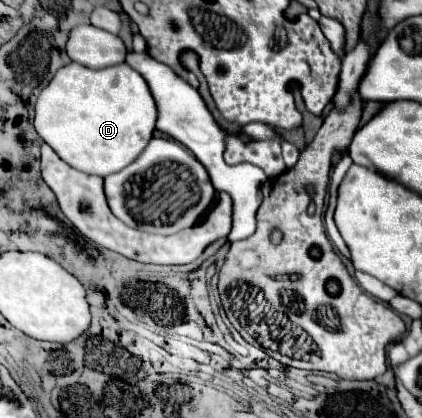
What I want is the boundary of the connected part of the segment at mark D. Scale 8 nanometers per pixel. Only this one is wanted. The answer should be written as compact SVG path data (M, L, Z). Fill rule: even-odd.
M68 63L40 91L34 111L34 129L44 143L70 167L100 177L130 165L148 145L156 123L152 93L142 75L126 63L96 71Z

